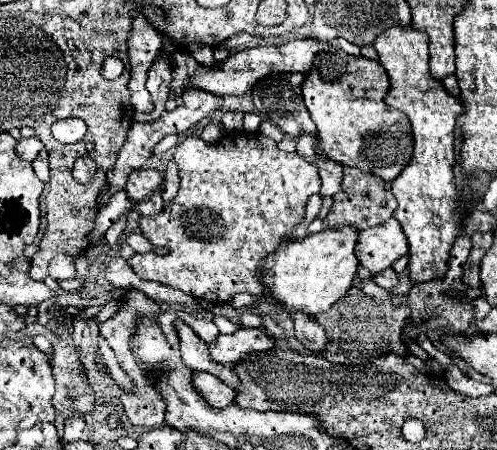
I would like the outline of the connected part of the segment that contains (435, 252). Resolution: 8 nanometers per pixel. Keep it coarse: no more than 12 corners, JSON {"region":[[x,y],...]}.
{"region":[[427,34],[375,50],[415,150],[391,182],[409,278],[443,278],[467,208],[455,184],[463,112],[429,72]]}

